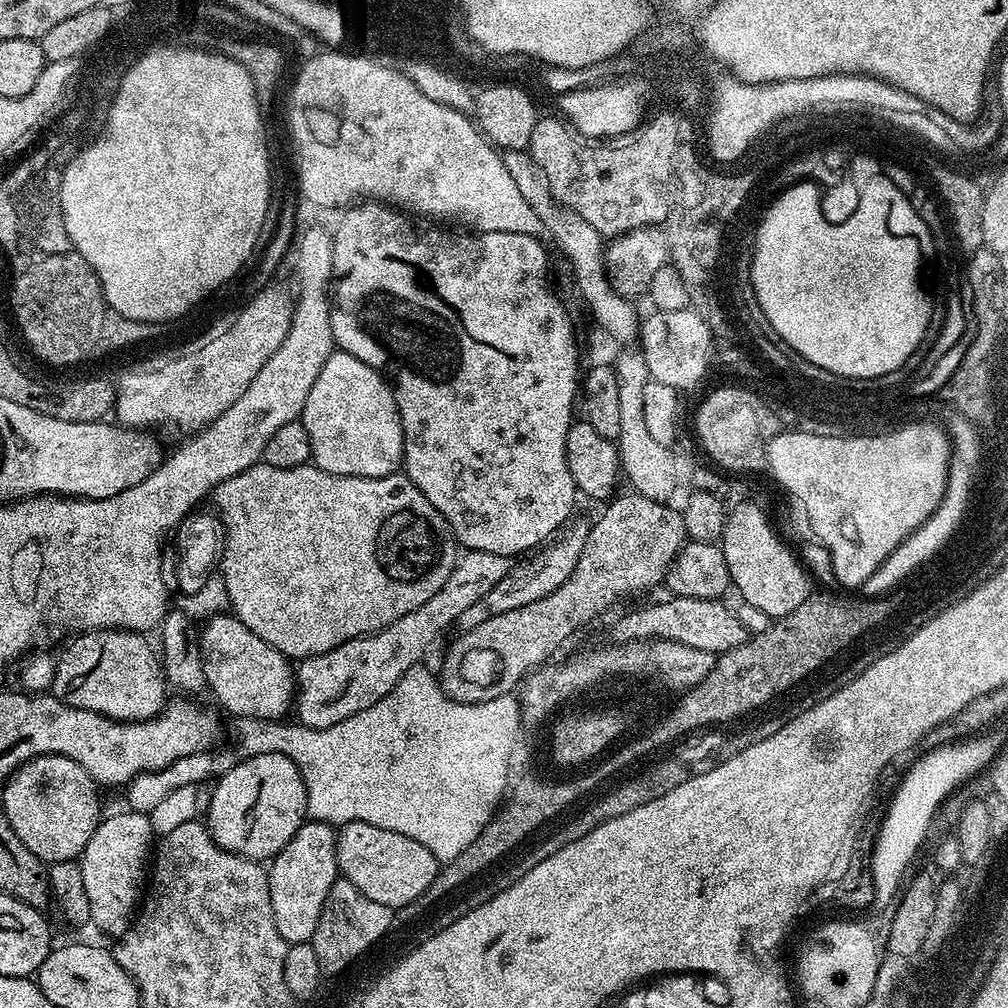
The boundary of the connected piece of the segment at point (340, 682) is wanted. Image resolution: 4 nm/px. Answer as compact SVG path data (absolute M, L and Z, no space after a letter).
M465 551L457 559L454 570L450 570L450 578L446 578L446 582L438 590L438 594L434 594L434 598L422 602L422 606L418 606L418 610L410 610L410 614L402 614L402 618L398 618L398 622L390 622L390 626L379 628L376 632L369 632L366 636L347 640L345 644L326 654L308 656L305 660L299 661L294 668L296 674L295 719L307 728L329 728L358 714L358 710L366 710L366 706L374 706L374 702L378 702L383 696L390 694L390 690L394 690L398 678L402 678L402 674L406 674L406 670L410 670L410 666L419 664L425 659L424 651L451 624L455 625L459 621L462 610L466 610L466 606L478 602L478 598L482 598L482 594L490 594L490 590L494 590L494 586L498 586L498 582L502 582L502 578L506 578L512 565L513 561L506 556L489 552Z

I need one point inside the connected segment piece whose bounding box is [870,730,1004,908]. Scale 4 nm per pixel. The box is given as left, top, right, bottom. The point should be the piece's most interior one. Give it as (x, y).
(907, 817)

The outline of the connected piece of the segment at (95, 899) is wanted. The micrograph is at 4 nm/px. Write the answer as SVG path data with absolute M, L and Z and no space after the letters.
M123 811L101 819L78 860L82 883L86 885L86 898L90 901L91 927L111 938L120 937L133 922L142 900L146 873L150 868L150 849L154 844L152 824L148 821L151 819L142 812Z

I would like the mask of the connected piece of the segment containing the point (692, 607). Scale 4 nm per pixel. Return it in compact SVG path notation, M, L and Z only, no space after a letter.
M672 596L661 604L652 604L649 608L640 608L629 616L624 616L612 628L615 641L642 639L647 636L673 640L695 649L723 654L742 646L749 640L750 633L739 621L735 611L724 605L723 599L686 598Z

